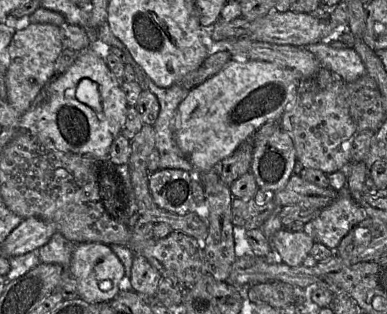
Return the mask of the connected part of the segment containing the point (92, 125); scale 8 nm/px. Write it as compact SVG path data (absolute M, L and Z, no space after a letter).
M91 48L79 52L74 64L62 75L56 77L47 87L42 102L36 108L36 133L40 138L48 140L57 149L98 158L109 157L111 144L121 133L126 119L126 95L118 84L104 59Z

